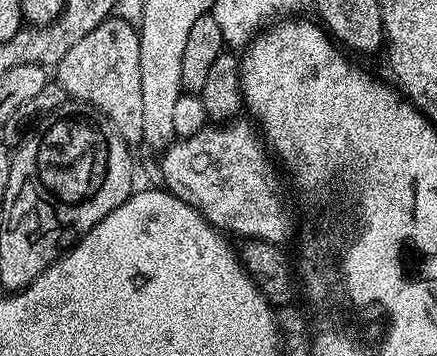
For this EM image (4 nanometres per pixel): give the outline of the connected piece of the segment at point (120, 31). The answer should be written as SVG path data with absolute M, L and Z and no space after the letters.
M110 16L94 32L89 32L62 56L62 60L54 68L55 81L60 83L69 99L84 102L111 120L114 128L129 144L139 143L142 139L142 72L138 68L140 55L140 31L133 23L124 21L119 16Z

